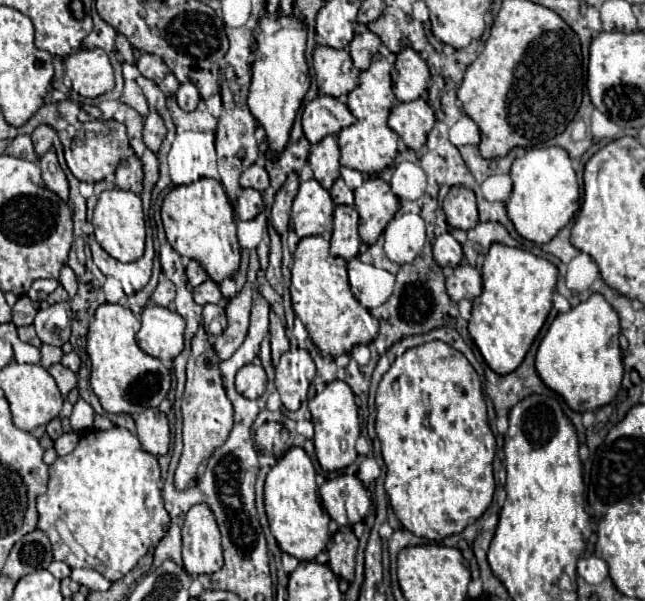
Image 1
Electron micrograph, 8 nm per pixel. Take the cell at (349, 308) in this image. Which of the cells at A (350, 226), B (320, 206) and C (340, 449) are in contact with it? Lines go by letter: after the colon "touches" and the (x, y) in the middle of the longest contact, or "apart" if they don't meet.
A: touches (332, 253)
B: touches (316, 234)
C: apart

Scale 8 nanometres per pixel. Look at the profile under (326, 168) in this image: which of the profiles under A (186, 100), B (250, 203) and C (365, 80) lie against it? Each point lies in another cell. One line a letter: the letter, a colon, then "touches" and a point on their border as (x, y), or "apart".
A: apart
B: apart
C: touches (339, 150)

